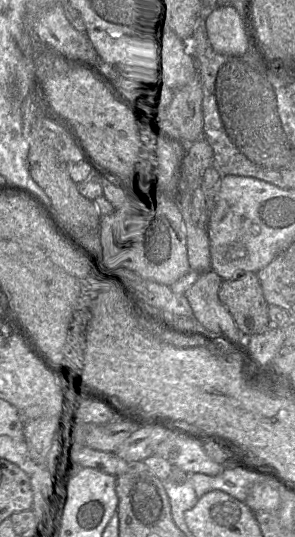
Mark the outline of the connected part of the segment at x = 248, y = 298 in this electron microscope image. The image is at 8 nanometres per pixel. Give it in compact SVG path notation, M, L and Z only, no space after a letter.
M247 272L238 278L223 281L219 289L219 300L233 317L244 338L273 326L256 273Z

